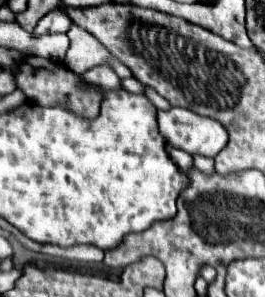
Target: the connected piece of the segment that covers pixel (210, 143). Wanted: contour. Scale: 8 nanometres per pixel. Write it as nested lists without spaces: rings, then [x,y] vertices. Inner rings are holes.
[[[172,107],[170,111],[156,111],[156,119],[162,137],[190,155],[216,157],[228,143],[228,131],[222,123],[196,115],[190,109]]]

